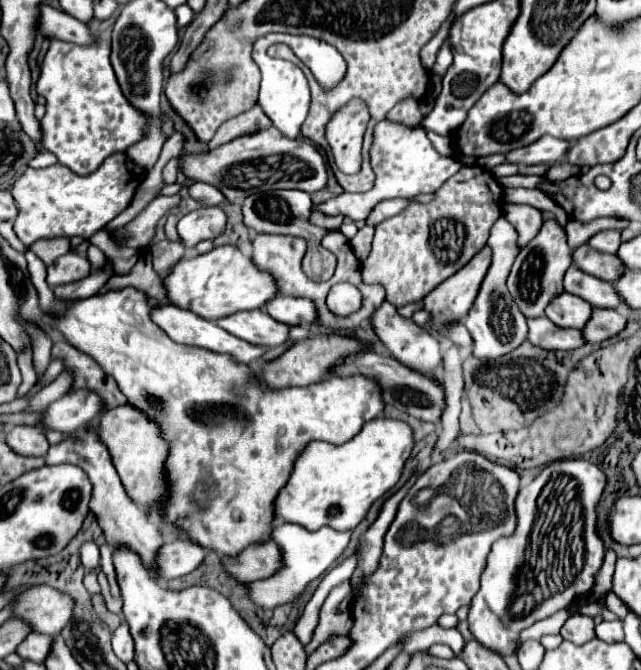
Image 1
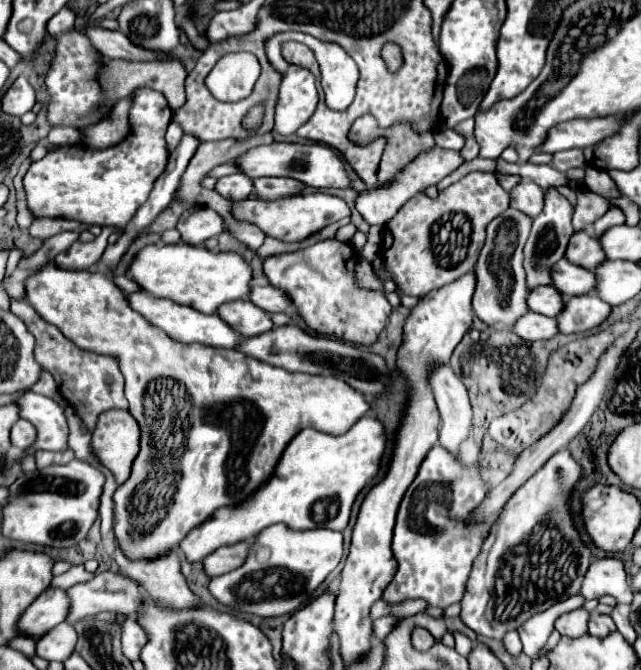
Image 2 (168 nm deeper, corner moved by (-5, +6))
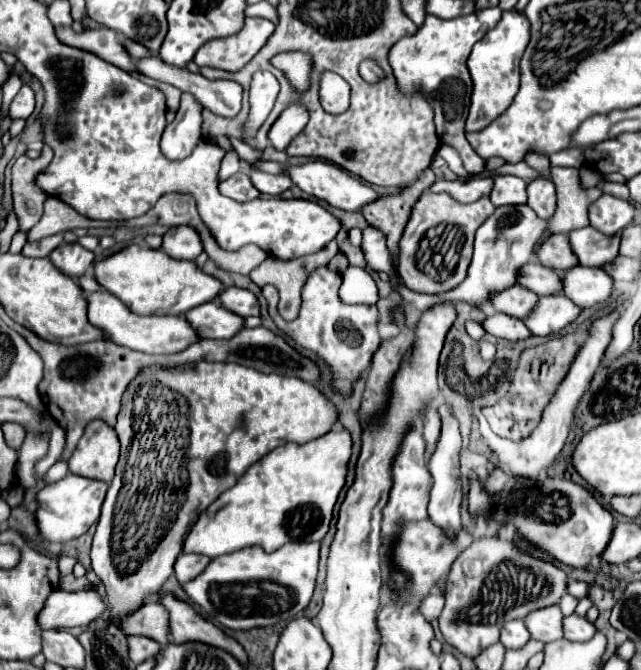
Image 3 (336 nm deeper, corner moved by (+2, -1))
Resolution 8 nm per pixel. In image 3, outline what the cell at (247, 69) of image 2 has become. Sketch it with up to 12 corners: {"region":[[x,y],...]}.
{"region":[[136,62],[144,76],[190,92],[210,112],[234,118],[242,86],[160,62]]}

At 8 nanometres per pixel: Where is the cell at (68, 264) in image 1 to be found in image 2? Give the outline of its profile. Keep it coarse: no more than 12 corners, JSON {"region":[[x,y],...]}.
{"region":[[105,225],[93,243],[75,242],[55,265],[85,271],[102,257],[119,227]]}

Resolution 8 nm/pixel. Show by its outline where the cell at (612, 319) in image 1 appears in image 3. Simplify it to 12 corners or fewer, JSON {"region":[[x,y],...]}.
{"region":[[564,294],[538,298],[524,324],[536,336],[568,326],[580,308]]}

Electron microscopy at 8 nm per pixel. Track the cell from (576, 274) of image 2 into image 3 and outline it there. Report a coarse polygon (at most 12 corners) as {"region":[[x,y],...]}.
{"region":[[528,262],[516,276],[518,284],[534,294],[560,292],[554,270]]}

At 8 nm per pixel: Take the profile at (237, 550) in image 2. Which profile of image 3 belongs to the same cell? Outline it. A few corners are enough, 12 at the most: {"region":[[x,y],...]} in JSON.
{"region":[[180,554],[174,564],[178,582],[190,582],[208,566],[202,554]]}

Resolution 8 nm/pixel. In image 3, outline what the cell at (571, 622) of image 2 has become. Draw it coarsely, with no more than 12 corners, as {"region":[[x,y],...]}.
{"region":[[558,606],[532,610],[524,624],[534,640],[562,638]]}

